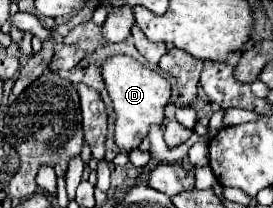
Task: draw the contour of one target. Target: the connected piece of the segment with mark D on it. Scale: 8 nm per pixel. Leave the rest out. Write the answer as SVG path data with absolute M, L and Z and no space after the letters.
M110 56L102 64L102 78L106 82L106 90L116 114L114 142L124 152L130 152L138 148L140 142L148 136L150 124L164 122L164 106L170 98L170 82L162 74L144 68L130 56Z

